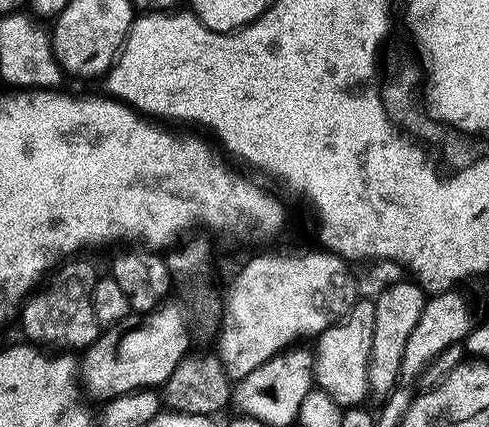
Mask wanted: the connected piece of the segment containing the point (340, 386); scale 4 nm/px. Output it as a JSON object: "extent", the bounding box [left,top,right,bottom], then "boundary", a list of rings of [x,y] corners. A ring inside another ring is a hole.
{"extent":[315,301,376,409],"boundary":[[[369,301],[357,302],[351,315],[343,323],[331,327],[325,335],[319,336],[320,349],[315,350],[316,382],[315,386],[325,391],[338,405],[345,409],[356,409],[370,399],[372,385],[370,381],[370,361],[374,349],[374,325],[376,324],[376,305]]]}

